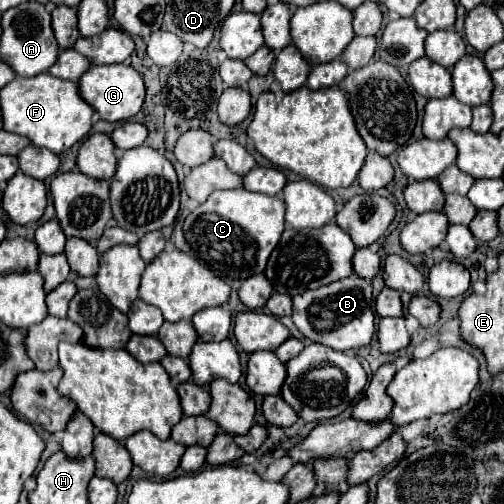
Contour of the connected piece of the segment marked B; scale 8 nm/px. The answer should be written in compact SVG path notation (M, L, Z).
M351 274L343 280L331 282L317 290L307 290L293 298L293 324L297 330L319 344L325 344L337 352L367 346L375 334L375 310L373 310L371 280Z

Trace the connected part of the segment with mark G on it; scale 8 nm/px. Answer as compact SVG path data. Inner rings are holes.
M109 64L109 66L91 66L79 80L81 96L91 104L97 114L107 122L123 122L133 118L145 100L145 82L141 74L127 64Z

